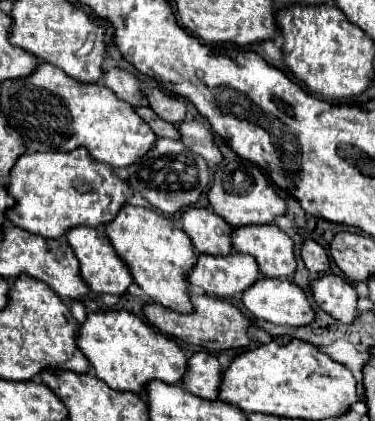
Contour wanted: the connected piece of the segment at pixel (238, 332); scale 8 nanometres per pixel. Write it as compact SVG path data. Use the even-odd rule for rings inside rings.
M191 295L193 311L191 313L175 313L167 307L161 307L159 303L147 303L143 307L145 317L151 325L155 325L161 333L177 337L185 343L197 345L205 351L223 351L223 349L235 349L235 347L247 347L251 341L247 337L247 329L251 327L251 321L231 303L223 299L215 299L209 295Z

